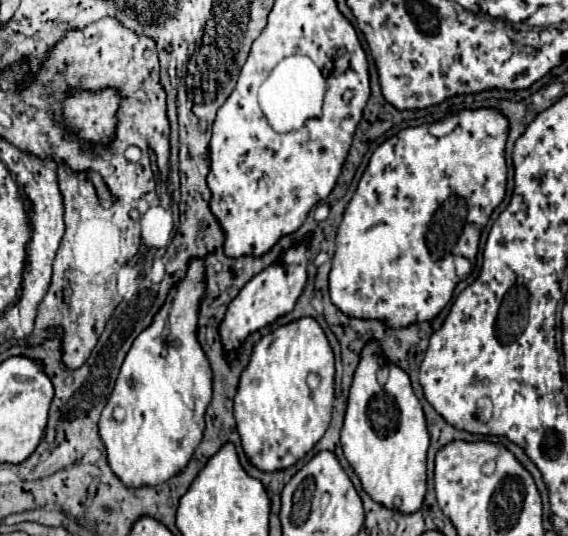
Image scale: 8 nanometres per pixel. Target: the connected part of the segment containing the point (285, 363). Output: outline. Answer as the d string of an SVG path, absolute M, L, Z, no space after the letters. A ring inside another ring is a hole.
M302 317L262 337L252 351L250 363L240 377L238 393L234 397L234 419L242 439L242 449L250 459L250 463L260 471L270 473L292 467L326 433L332 419L332 403L334 403L334 353L316 319ZM310 375L318 377L318 383L314 387L308 383Z

